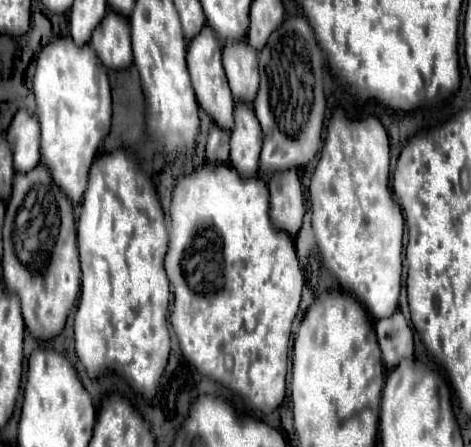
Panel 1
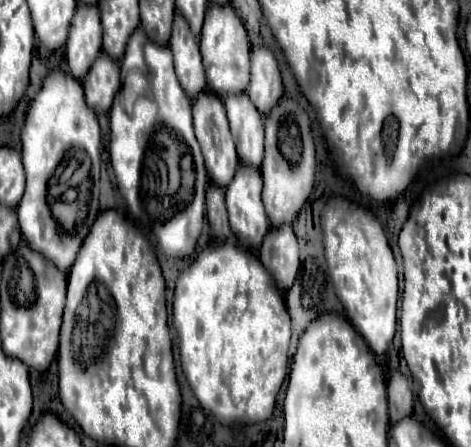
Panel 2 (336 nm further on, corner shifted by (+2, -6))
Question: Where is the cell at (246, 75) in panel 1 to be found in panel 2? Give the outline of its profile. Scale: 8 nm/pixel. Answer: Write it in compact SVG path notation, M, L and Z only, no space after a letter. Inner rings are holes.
M246 93L224 99L240 165L260 169L264 155L262 117Z

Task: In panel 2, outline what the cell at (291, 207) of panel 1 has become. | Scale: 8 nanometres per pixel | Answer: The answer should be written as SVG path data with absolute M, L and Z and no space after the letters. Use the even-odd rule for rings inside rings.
M292 227L270 229L260 247L258 259L266 267L266 271L270 271L274 285L280 291L288 291L294 285L300 267L298 241Z

